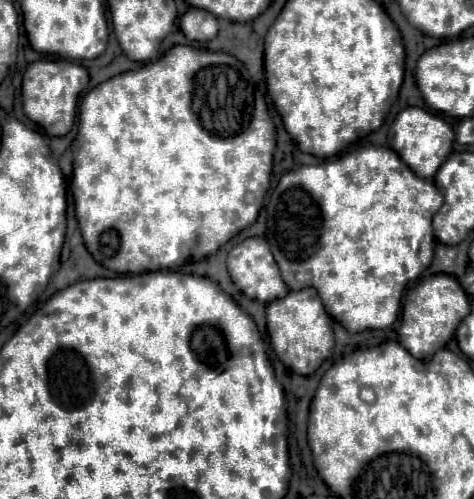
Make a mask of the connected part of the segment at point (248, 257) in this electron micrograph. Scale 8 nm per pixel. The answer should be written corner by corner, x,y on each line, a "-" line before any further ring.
246,238
244,242
240,242
238,246
234,246
228,254
228,272
232,276
232,282
248,296
254,300
260,300
264,304
268,304
270,300
276,300
278,296
286,296
288,286
284,284
280,270
276,266
276,260
270,252
270,246
266,244
264,238

